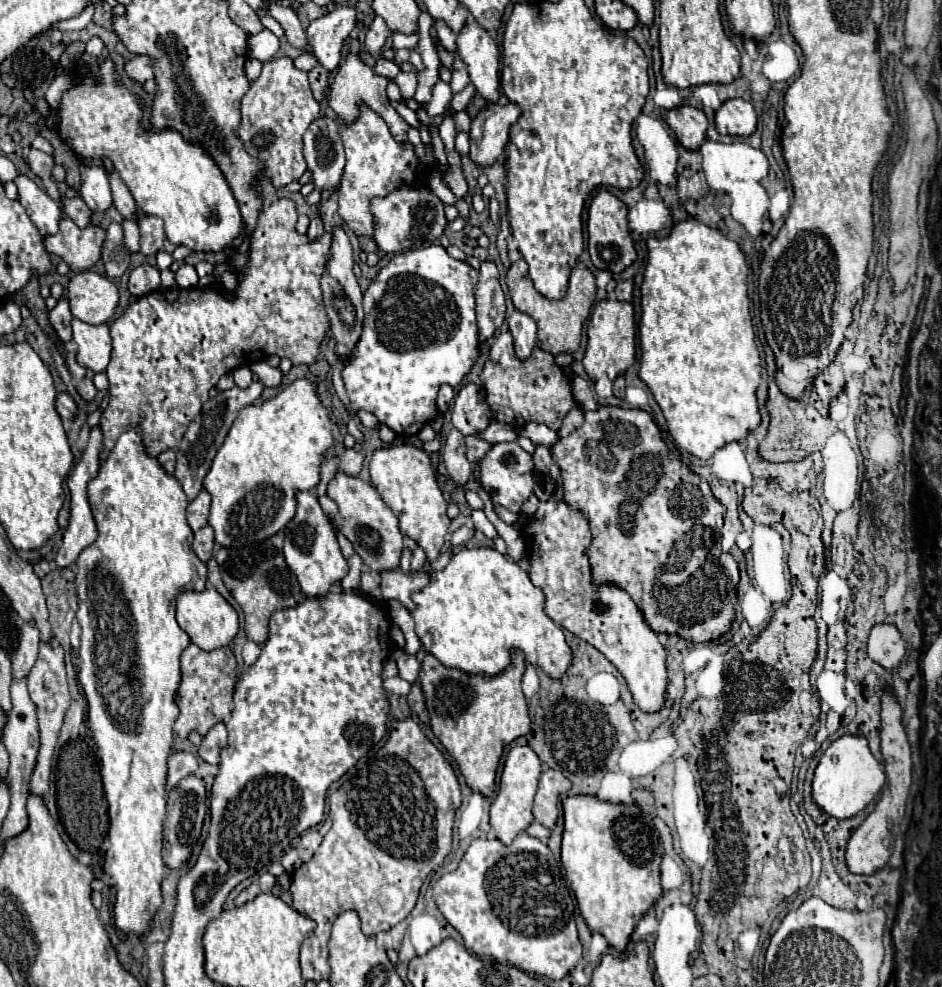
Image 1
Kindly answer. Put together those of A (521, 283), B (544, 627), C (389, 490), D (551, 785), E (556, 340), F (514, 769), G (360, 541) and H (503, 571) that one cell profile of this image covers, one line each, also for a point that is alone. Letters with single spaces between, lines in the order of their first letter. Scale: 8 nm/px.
A E
B H
C
D
F
G

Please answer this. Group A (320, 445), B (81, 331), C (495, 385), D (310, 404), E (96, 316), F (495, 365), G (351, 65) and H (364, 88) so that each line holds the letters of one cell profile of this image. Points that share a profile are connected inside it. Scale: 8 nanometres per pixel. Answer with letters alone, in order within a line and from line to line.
A D
B
C F
E
G H

